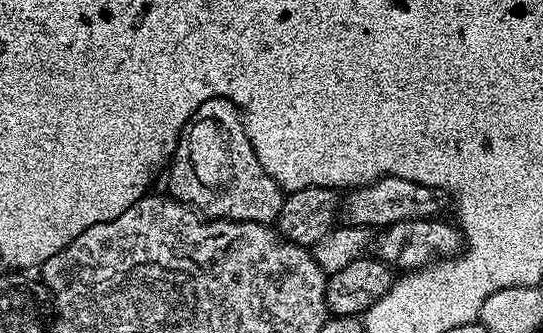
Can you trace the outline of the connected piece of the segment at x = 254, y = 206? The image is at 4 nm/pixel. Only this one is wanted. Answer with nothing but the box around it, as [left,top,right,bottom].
[167,97,285,225]

